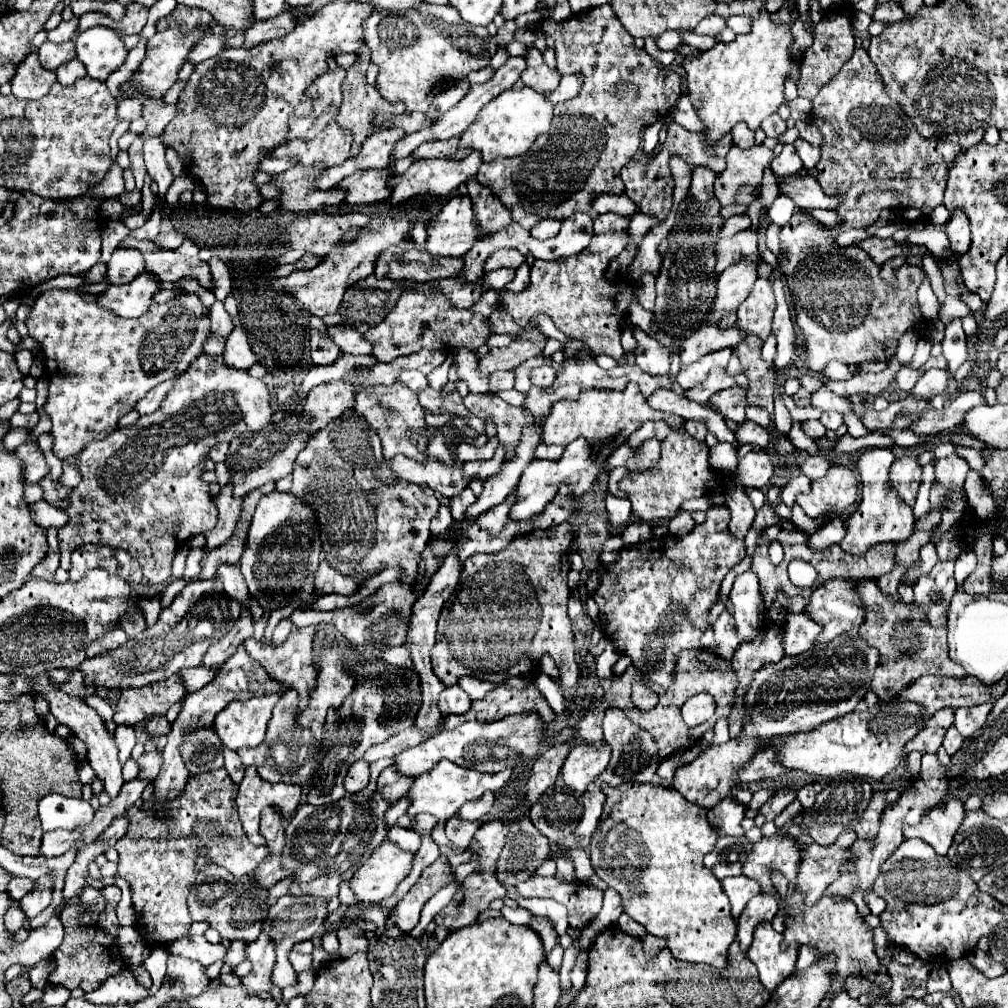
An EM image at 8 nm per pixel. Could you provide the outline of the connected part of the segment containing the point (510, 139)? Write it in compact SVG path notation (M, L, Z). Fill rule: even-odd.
M530 87L520 91L510 89L500 93L488 105L484 105L476 117L476 121L462 133L460 149L472 147L478 149L484 161L494 161L496 157L518 157L524 155L538 135L546 133L552 123L552 103Z

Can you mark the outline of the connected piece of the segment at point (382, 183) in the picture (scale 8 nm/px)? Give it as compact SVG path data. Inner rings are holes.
M390 167L354 171L340 183L340 187L348 191L346 203L366 205L366 203L386 201L390 197L390 185L388 185L390 177L394 177L394 169Z

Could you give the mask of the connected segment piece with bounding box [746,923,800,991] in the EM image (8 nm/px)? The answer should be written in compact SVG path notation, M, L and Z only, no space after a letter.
M762 923L754 931L754 941L746 951L748 959L758 967L760 983L774 991L790 973L794 973L794 965L798 959L796 943L784 947L782 935L772 929L770 923Z

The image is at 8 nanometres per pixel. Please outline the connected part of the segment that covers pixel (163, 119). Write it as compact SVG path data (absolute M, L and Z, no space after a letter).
M145 98L143 105L141 117L148 121L148 131L142 135L146 139L160 135L178 113L178 103L166 103L163 99Z

